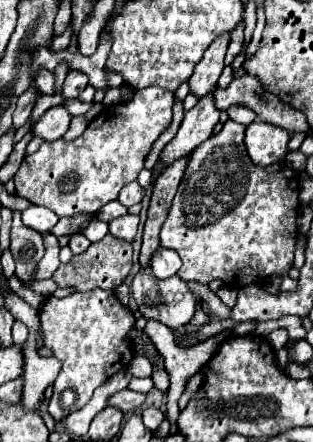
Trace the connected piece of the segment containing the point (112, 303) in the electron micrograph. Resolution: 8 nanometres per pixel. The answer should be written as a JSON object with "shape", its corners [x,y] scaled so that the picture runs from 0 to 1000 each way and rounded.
{"shape":[[[297,652],[284,661],[233,661],[214,674],[157,670],[125,701],[137,742],[137,783],[169,796],[195,819],[195,842],[169,869],[169,896],[157,905],[157,937],[188,955],[214,937],[265,923],[304,878],[342,864],[367,842],[406,837],[431,805],[419,747],[431,742],[431,715],[412,692],[393,692],[367,661]]]}

